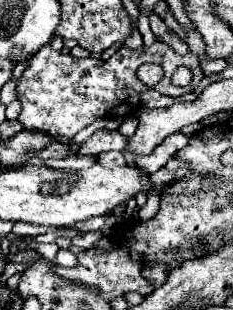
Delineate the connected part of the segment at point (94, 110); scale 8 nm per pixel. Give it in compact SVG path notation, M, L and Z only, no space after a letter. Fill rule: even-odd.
M153 42L149 48L127 48L121 46L109 60L93 60L93 58L73 58L53 50L49 44L43 46L25 68L23 76L17 80L17 98L21 102L21 114L17 120L25 130L41 128L49 134L57 134L59 128L61 138L73 138L79 130L105 116L131 116L139 110L139 94L147 90L147 86L137 78L137 68L141 64L159 64L165 70L163 80L153 86L157 92L165 96L183 96L193 92L193 88L201 82L203 70L199 66L199 58L195 52L179 56L171 46L163 42ZM185 64L193 72L193 80L189 86L175 86L171 82L173 72Z

